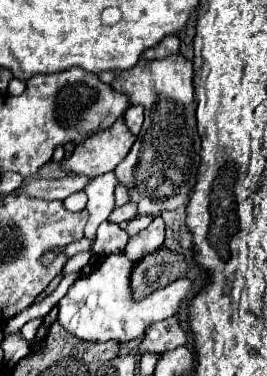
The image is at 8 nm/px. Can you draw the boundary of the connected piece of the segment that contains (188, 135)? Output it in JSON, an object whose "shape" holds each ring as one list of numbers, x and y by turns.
{"shape":[[179,55,167,59,141,59,133,69,117,73,119,79,111,87,125,93,129,106,143,105,143,131,149,141,135,141,133,151,117,165,115,175,127,183,131,201,139,203,141,215,161,215,189,201,195,173,199,167,199,135,195,127,195,91,193,91,193,63]]}

